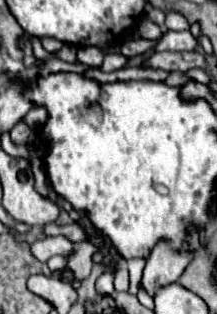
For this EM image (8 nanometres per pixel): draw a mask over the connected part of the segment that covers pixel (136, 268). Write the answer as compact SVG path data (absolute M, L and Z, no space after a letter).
M135 259L133 263L127 263L127 267L129 267L129 275L131 275L131 287L129 287L129 291L135 295L137 287L139 287L139 281L141 281L141 275L143 275L145 259Z

